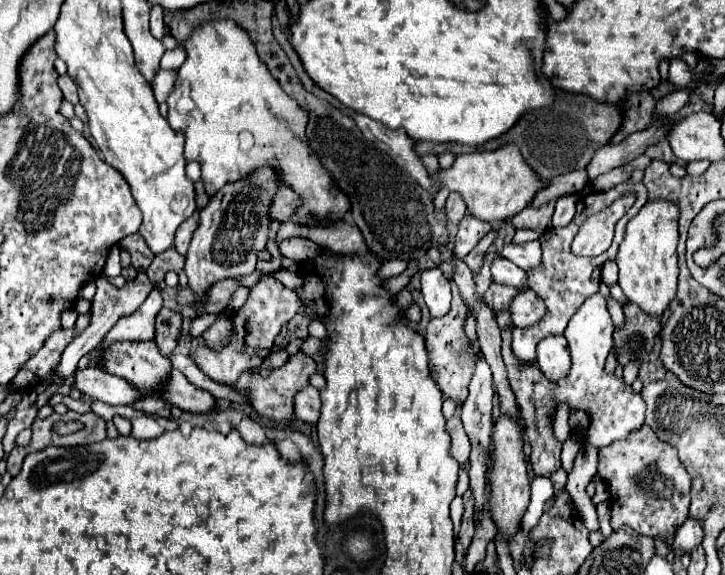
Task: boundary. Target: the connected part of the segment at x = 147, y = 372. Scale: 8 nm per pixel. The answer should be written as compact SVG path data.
M121 341L111 345L103 355L107 373L127 379L131 385L141 387L147 395L157 391L169 379L171 361L157 351L153 341Z

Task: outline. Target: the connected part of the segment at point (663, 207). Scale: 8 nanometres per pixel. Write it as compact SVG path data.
M655 199L647 203L629 223L623 243L619 245L617 265L619 265L619 287L623 289L629 303L639 305L647 315L661 317L669 303L675 299L677 291L677 221L679 209L671 201Z

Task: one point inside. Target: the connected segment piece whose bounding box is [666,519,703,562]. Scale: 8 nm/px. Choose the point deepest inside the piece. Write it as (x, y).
(688, 536)

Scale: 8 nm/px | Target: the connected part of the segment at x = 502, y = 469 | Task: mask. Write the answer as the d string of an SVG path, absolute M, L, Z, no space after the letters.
M499 417L495 421L495 455L493 455L493 471L491 471L491 513L493 521L497 523L497 529L507 535L507 539L513 537L513 533L521 525L521 517L527 511L529 505L529 479L527 469L523 461L523 439L519 433L519 425L509 417Z

